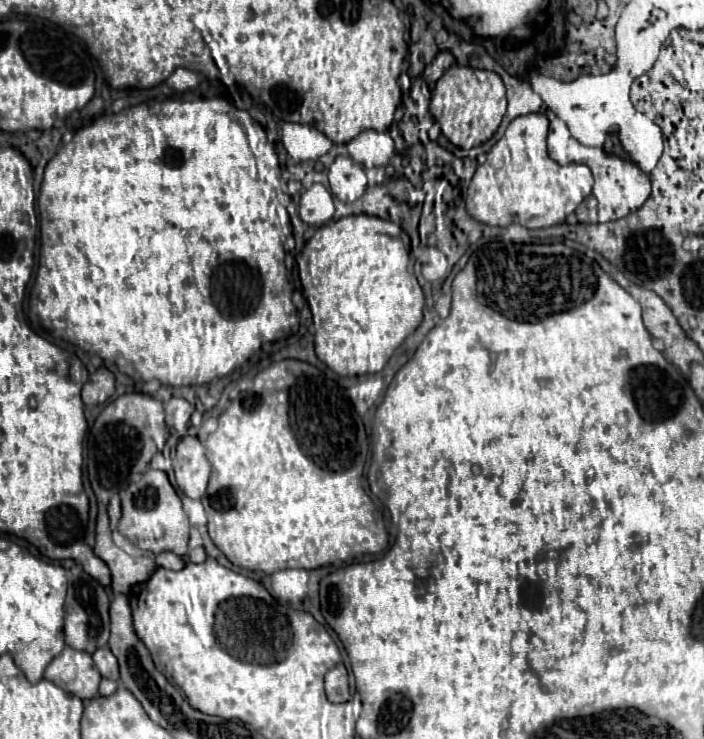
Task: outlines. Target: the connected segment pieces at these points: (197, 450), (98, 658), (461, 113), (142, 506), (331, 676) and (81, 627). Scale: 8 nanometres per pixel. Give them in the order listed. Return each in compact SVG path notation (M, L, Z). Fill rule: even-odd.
M186 435L178 443L174 473L176 473L178 487L190 499L200 499L206 493L210 463L204 455L204 445L198 441L198 437Z
M98 649L98 651L92 655L92 659L94 659L96 667L100 669L100 673L102 673L104 677L114 679L114 681L120 679L120 673L118 673L118 661L116 661L116 657L112 655L110 649Z
M452 65L436 83L430 101L430 113L448 141L452 141L456 147L472 149L496 133L506 113L506 87L500 75L494 71Z
M148 469L138 483L132 483L122 491L122 519L118 531L144 551L172 551L180 557L188 549L188 515L182 509L182 501L168 481L168 475L158 469Z
M338 663L336 667L332 667L326 677L326 695L332 703L344 703L350 699L350 691L348 691L348 673L346 667L342 663Z
M70 569L68 573L68 597L66 597L66 617L64 617L64 633L66 633L66 645L94 653L98 647L108 645L108 631L110 631L110 619L108 619L108 605L110 597L104 591L104 587L86 575L82 569Z

